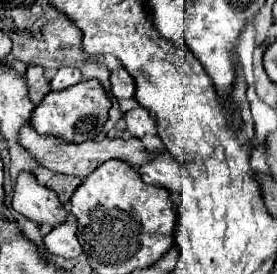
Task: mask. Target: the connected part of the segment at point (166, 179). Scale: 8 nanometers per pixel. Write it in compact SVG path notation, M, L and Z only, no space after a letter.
M161 152L153 162L139 168L143 182L167 188L169 192L177 192L181 172L183 166L173 156L169 156L169 152Z

